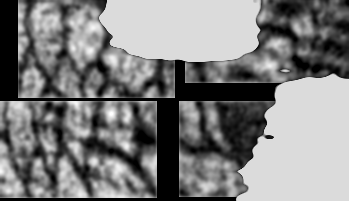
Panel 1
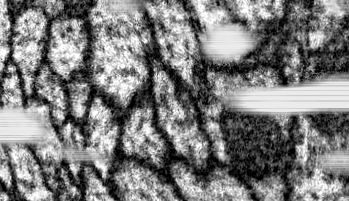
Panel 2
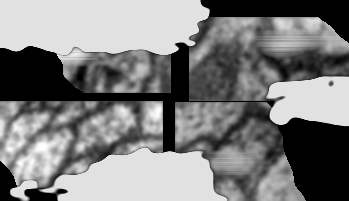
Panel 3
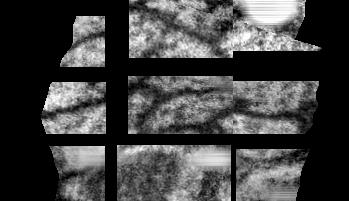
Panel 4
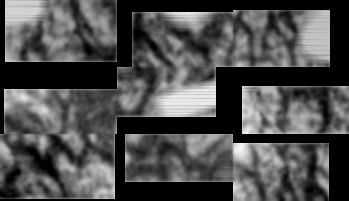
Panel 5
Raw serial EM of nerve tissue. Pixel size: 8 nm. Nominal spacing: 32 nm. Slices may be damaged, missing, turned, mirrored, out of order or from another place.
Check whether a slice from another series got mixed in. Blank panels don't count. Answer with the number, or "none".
none

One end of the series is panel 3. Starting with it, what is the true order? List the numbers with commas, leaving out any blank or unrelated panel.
3, 1, 4, 2, 5

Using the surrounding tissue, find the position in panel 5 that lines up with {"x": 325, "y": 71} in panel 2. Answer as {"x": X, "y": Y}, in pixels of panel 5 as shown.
{"x": 207, "y": 176}

